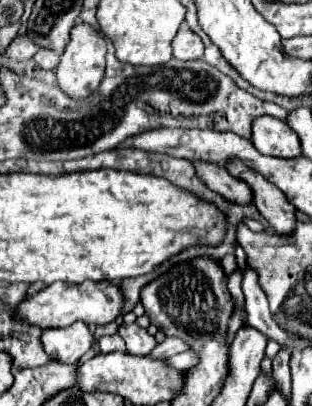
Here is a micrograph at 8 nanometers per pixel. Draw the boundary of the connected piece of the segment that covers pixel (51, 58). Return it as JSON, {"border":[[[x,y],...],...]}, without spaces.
{"border":[[[41,48],[41,50],[33,56],[33,60],[35,60],[43,70],[55,70],[57,64],[59,64],[59,54],[55,54],[53,50]]]}

